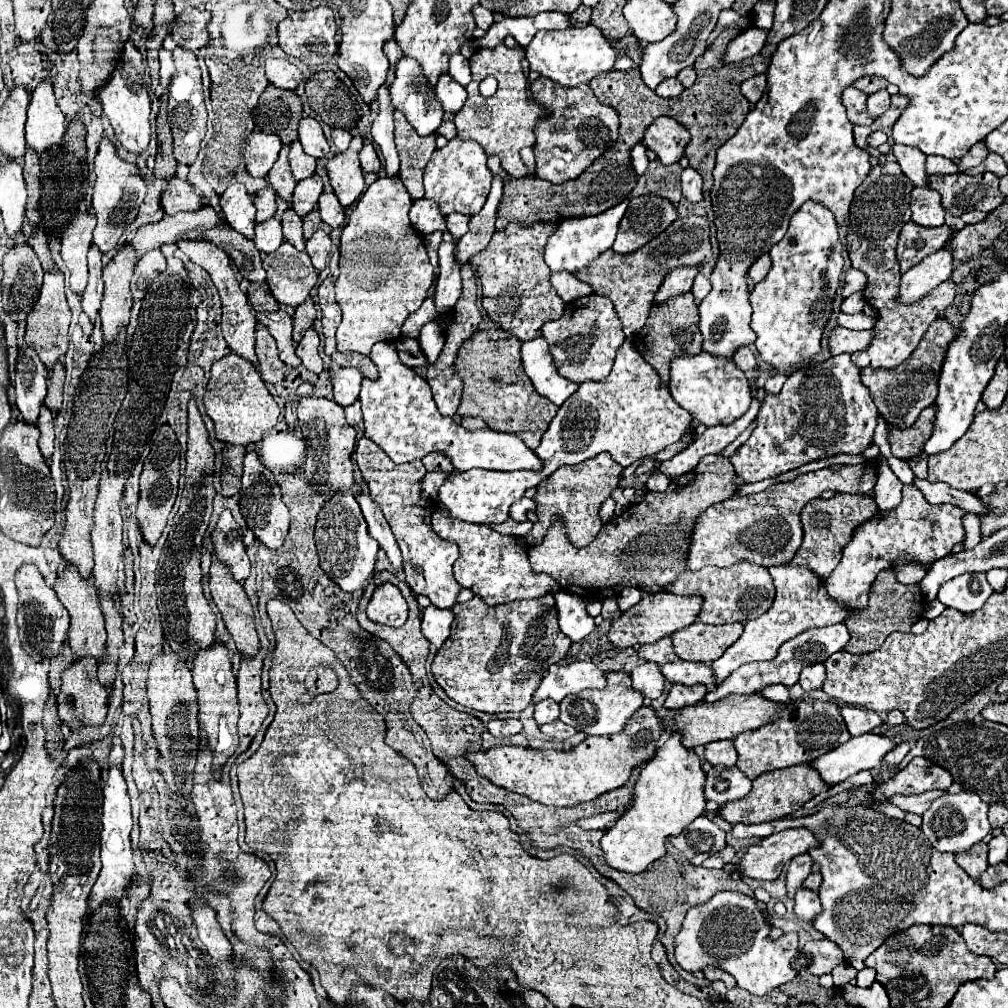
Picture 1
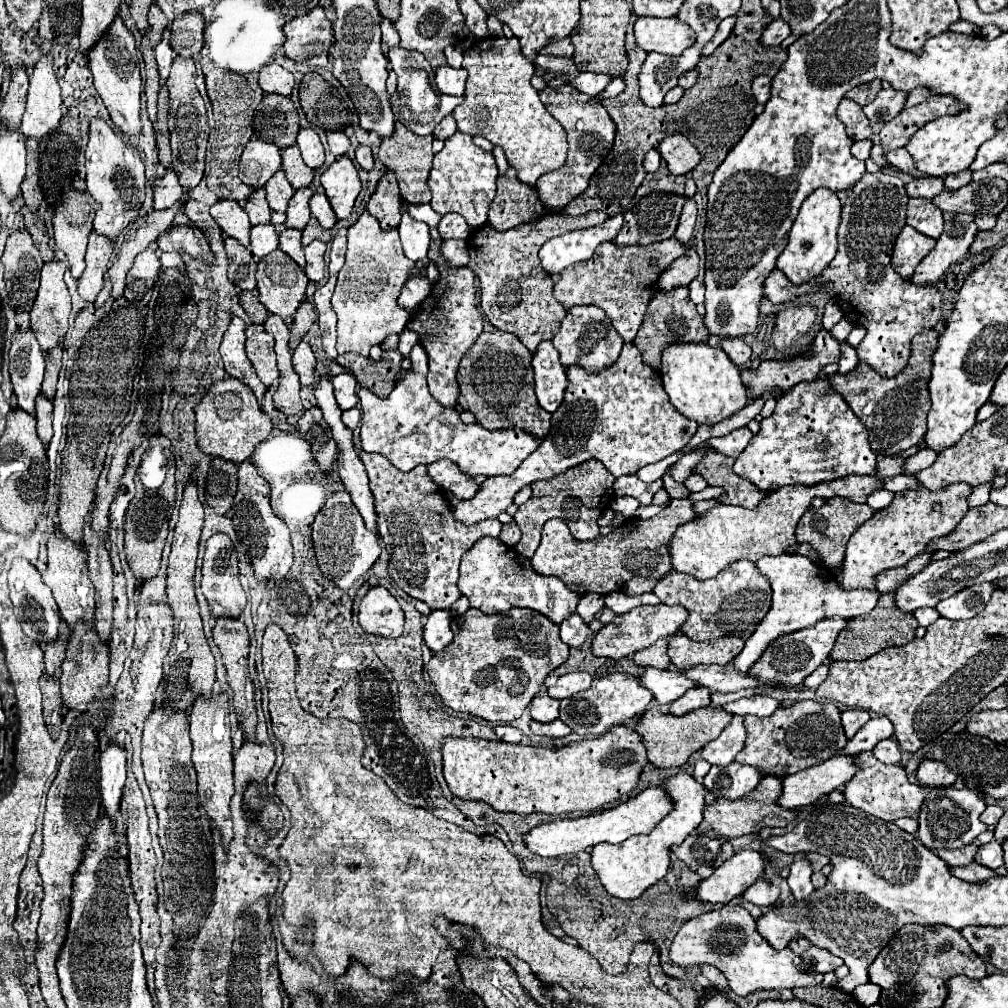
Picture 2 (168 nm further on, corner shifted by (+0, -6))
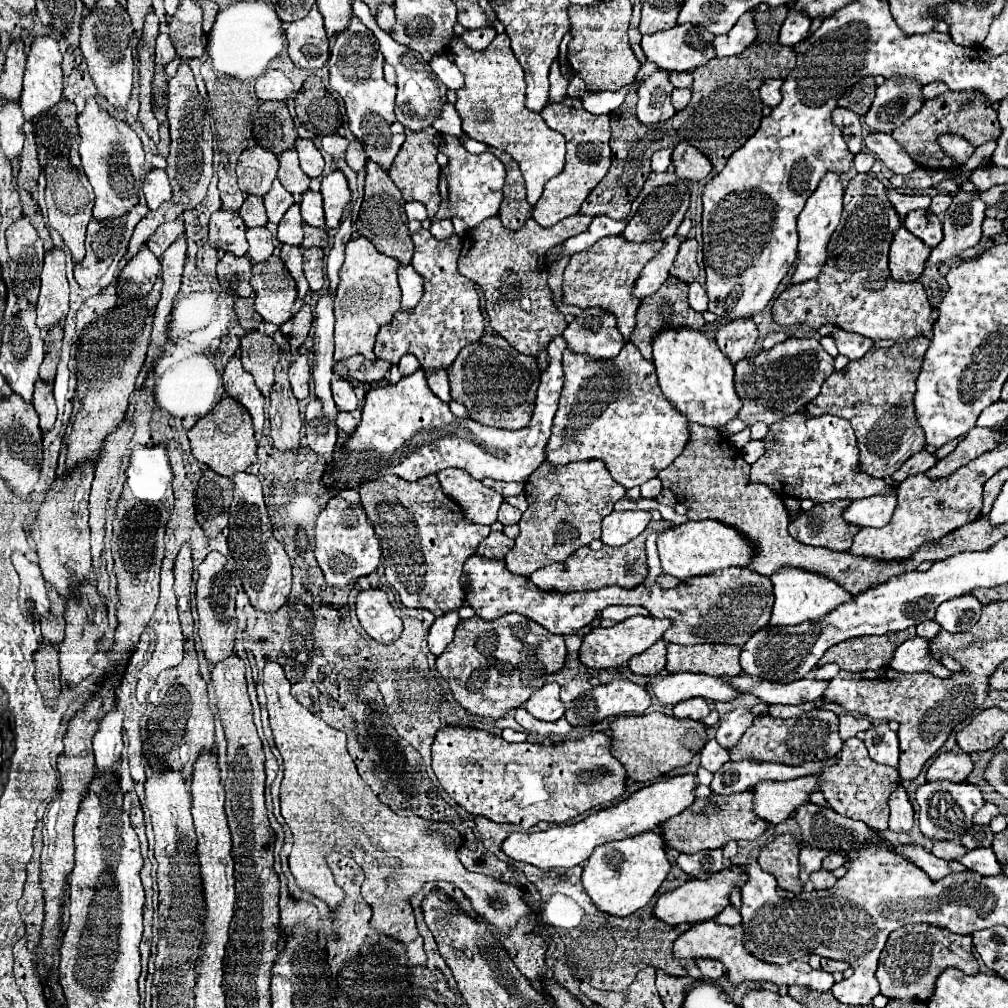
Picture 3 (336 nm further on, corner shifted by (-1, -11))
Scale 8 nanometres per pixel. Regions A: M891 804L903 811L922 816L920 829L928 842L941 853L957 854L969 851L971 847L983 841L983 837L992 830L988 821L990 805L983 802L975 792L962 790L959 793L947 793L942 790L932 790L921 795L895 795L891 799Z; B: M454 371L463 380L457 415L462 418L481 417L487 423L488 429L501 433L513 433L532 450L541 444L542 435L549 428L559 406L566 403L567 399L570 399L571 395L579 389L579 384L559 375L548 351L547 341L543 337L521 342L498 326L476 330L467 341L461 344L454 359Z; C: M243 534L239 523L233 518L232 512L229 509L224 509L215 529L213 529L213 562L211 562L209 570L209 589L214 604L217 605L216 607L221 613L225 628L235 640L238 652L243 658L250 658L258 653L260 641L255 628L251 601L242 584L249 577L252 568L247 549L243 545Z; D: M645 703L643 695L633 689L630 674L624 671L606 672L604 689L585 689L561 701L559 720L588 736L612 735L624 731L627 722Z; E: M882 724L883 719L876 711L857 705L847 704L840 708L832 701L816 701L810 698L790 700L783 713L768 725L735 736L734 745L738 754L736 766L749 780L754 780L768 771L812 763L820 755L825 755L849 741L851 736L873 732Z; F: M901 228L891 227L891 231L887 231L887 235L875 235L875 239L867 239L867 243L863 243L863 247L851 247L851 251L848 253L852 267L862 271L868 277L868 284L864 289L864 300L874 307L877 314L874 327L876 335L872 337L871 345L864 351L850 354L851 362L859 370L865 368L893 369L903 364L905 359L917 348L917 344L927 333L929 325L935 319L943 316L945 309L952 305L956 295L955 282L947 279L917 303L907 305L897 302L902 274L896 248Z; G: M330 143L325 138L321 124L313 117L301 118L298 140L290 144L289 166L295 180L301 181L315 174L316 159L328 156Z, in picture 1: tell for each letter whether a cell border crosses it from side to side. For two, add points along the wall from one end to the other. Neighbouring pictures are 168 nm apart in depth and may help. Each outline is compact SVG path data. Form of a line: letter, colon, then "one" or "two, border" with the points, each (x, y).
A: two, border (946, 794), (939, 796), (922, 815)
B: two, border (522, 342), (519, 348), (519, 356), (524, 373), (536, 390), (558, 406)
C: two, border (213, 552), (231, 571), (231, 575), (241, 582)
D: one
E: two, border (840, 708), (839, 712), (846, 729), (851, 735)
F: one
G: two, border (298, 140), (302, 148), (315, 159)

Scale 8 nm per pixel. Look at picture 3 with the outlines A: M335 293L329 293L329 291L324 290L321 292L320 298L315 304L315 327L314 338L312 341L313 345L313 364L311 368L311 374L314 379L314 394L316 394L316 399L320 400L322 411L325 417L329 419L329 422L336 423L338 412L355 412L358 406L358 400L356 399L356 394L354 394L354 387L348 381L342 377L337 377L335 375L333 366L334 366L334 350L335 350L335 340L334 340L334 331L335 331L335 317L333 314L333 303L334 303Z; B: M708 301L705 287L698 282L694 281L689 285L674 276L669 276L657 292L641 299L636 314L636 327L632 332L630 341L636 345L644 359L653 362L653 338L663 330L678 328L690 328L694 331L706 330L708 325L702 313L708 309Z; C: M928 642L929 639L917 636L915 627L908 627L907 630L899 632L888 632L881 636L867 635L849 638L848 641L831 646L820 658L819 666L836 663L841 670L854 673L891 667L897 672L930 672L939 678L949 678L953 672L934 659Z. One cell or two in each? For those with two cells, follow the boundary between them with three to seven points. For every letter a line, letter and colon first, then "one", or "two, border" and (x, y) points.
A: two, border (336, 376), (331, 381), (330, 387), (331, 396), (339, 410)
B: two, border (689, 285), (686, 295), (687, 302), (693, 309), (701, 313)
C: two, border (916, 637), (903, 642), (893, 652), (888, 664), (889, 666)

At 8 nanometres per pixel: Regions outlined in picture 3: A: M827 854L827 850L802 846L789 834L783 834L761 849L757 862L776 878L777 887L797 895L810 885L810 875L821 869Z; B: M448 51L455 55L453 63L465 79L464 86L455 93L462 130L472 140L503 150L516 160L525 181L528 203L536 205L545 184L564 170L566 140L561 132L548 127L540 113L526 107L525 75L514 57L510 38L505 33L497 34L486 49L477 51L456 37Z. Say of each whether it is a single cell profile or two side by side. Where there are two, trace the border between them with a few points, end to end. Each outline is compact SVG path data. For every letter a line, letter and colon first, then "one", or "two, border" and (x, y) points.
A: two, border (802, 846), (798, 852), (798, 877), (805, 886)
B: one

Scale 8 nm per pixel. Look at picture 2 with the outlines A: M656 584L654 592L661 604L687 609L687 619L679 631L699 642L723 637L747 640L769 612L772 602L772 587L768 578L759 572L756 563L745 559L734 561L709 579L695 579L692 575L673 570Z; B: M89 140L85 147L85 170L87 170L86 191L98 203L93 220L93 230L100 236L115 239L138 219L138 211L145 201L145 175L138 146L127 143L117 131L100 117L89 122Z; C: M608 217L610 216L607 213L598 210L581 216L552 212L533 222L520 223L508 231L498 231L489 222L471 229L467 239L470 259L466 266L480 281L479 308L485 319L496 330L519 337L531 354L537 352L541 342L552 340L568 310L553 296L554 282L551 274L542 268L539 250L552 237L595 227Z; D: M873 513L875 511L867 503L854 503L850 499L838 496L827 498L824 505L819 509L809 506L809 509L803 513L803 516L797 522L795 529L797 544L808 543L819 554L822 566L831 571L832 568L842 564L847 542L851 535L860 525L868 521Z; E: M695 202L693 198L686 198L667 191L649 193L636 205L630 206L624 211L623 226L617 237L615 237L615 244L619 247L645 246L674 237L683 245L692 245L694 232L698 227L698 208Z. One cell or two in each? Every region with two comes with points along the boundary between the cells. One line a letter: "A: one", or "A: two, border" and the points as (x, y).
A: one
B: one
C: one
D: one
E: two, border (686, 198), (675, 227), (674, 236)

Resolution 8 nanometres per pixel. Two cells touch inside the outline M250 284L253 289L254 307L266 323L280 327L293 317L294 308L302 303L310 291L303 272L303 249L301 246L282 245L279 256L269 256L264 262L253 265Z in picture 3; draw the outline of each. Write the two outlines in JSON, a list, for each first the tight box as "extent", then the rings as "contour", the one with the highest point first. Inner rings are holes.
[{"extent":[280,245,310,303],"contour":[[[282,245],[280,259],[290,271],[292,279],[296,281],[298,292],[298,303],[302,303],[310,291],[308,280],[303,272],[303,249],[301,246]]]},{"extent":[249,256,298,327],"contour":[[[269,256],[253,265],[249,282],[256,313],[264,322],[280,327],[293,317],[298,304],[297,285],[280,256]]]}]

